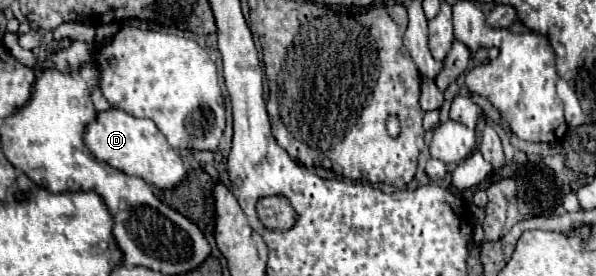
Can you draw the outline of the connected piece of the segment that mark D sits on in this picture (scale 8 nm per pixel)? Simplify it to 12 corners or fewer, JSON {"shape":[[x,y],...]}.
{"shape":[[114,107],[84,129],[96,159],[158,189],[186,177],[154,121]]}

